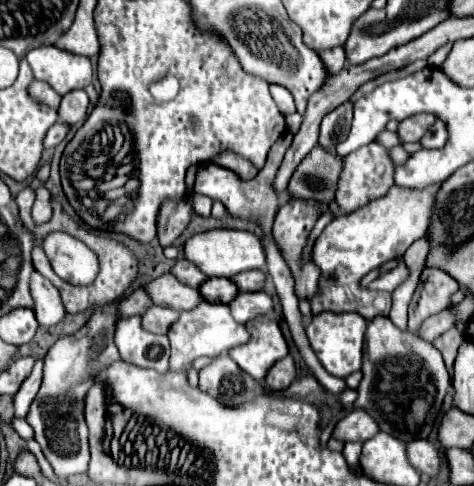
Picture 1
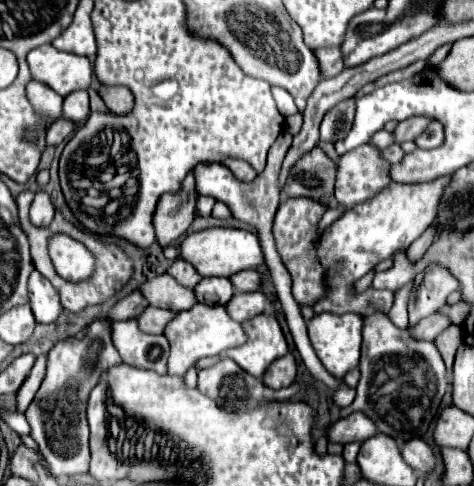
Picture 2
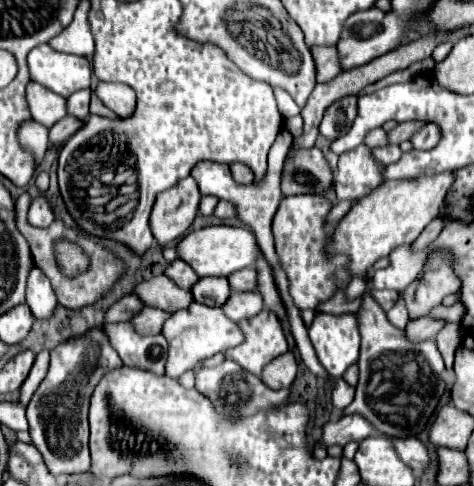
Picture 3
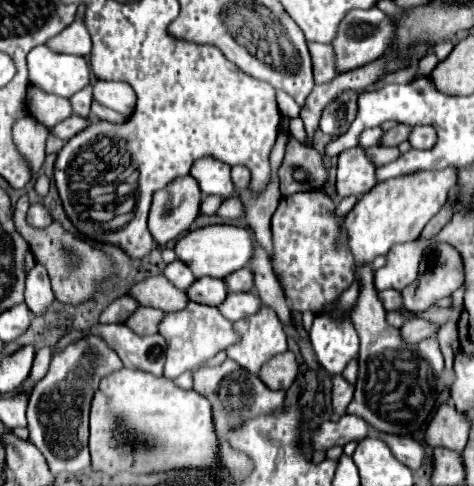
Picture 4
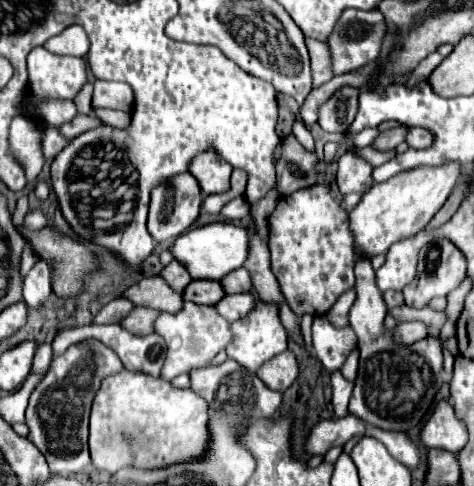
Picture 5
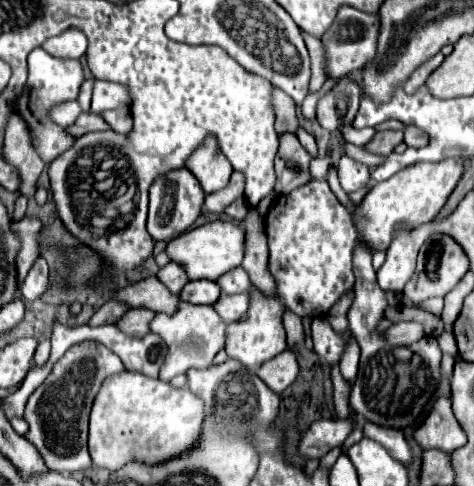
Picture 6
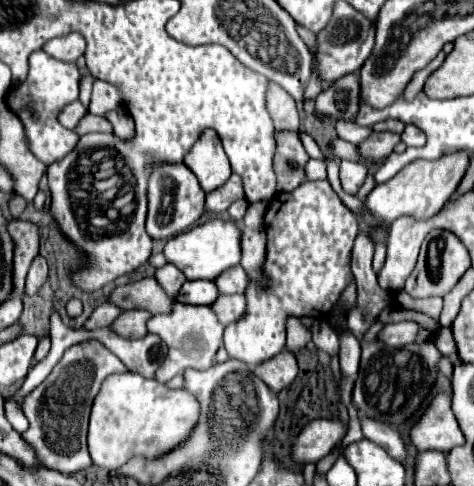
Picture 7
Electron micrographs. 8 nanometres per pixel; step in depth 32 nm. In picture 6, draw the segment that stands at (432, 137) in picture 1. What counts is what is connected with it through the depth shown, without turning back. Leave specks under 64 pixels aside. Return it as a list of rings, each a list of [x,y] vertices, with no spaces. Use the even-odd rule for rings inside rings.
[[[406,126],[404,128],[404,142],[412,148],[422,148],[424,144],[428,144],[428,134],[416,126]]]

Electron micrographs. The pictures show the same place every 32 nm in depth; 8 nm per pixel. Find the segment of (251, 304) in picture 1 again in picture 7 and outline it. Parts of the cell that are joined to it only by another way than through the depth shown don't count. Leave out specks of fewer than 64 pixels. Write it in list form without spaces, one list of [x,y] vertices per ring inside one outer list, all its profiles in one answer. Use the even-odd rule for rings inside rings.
[[[234,294],[234,296],[218,296],[212,306],[214,314],[218,316],[220,324],[228,326],[230,322],[240,320],[244,316],[244,294]]]

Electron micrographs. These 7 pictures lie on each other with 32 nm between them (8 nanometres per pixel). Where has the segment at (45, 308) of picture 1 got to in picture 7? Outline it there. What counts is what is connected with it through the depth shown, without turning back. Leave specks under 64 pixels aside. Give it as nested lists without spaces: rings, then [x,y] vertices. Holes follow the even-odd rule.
[[[36,256],[30,264],[30,270],[28,270],[28,278],[26,278],[26,294],[34,296],[40,292],[40,286],[44,284],[48,276],[48,264],[46,264],[46,258],[44,256]]]

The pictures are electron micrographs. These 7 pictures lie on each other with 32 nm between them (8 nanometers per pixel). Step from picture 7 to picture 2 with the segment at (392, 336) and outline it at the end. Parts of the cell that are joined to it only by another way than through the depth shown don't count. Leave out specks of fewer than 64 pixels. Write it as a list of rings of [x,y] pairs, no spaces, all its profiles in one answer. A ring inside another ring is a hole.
[[[432,314],[432,316],[428,316],[428,318],[422,318],[420,324],[408,328],[408,332],[410,332],[416,340],[434,340],[448,324],[450,324],[450,320],[448,320],[446,316]]]

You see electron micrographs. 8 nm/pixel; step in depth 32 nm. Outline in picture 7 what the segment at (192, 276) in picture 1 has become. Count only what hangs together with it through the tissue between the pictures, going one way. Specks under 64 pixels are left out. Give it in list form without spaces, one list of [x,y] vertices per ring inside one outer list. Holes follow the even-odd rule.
[[[166,264],[166,266],[158,268],[154,272],[154,278],[170,298],[174,298],[178,294],[178,290],[182,288],[182,284],[186,282],[186,276],[172,264]]]

